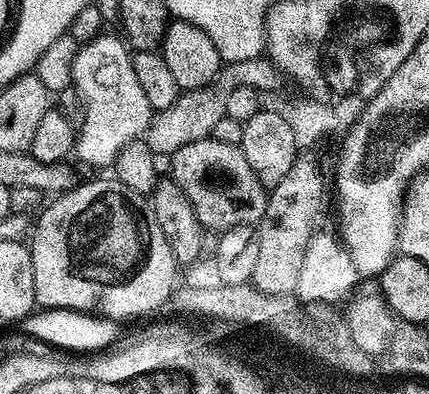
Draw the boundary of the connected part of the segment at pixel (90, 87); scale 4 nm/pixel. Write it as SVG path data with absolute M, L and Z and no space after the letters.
M97 35L81 44L72 72L72 85L84 107L74 153L96 169L111 166L132 141L141 140L147 134L154 112L138 84L138 75L134 75L129 46L119 36L104 36Z

